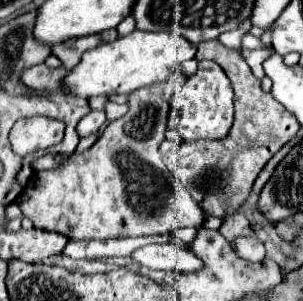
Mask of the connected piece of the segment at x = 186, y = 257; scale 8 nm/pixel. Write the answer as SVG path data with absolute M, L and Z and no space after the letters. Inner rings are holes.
M149 244L135 250L133 260L163 272L197 272L203 268L203 260L199 260L191 250L183 250L175 244Z

